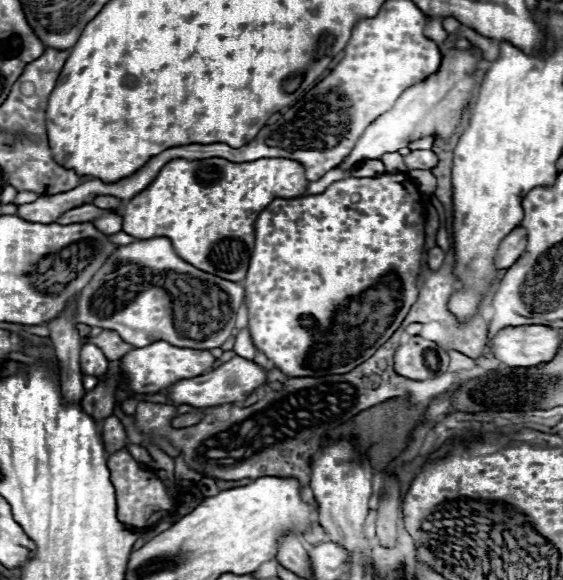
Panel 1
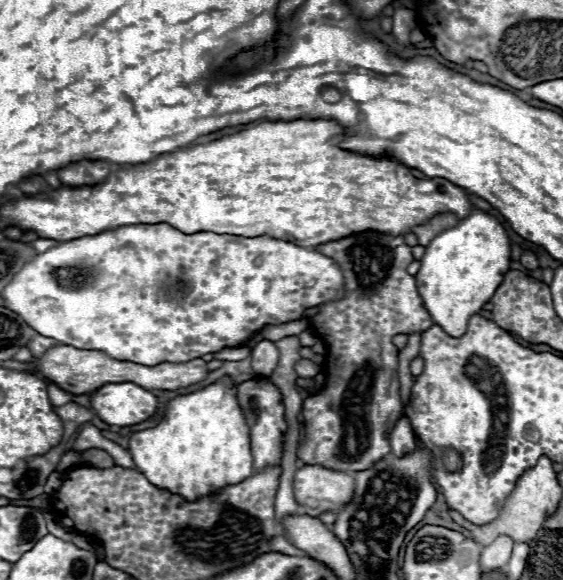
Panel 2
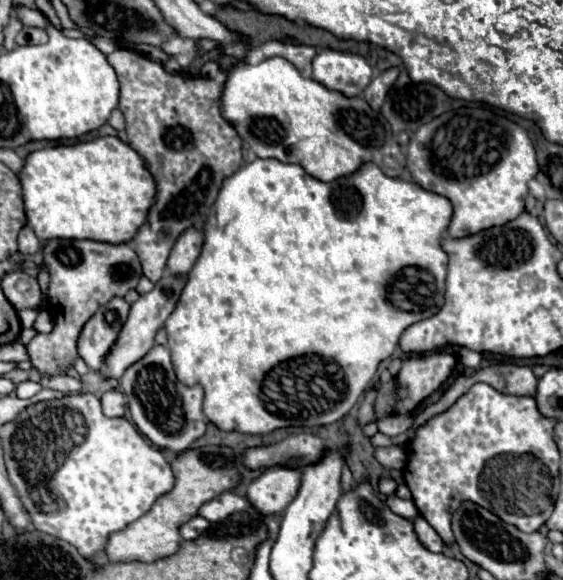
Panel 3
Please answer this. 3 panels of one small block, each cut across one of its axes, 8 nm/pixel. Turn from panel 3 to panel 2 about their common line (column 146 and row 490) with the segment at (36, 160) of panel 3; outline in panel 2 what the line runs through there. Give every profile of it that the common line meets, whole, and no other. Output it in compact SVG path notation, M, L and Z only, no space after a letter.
M224 376L210 386L204 386L200 390L182 394L174 400L170 400L164 406L162 420L148 430L140 430L130 434L130 454L134 458L136 468L154 484L164 486L166 490L172 490L174 494L180 494L182 498L188 498L190 502L200 498L200 494L210 494L212 490L218 490L220 486L242 482L244 478L254 474L254 462L250 454L250 428L246 424L244 412L236 398L236 382L230 376Z

